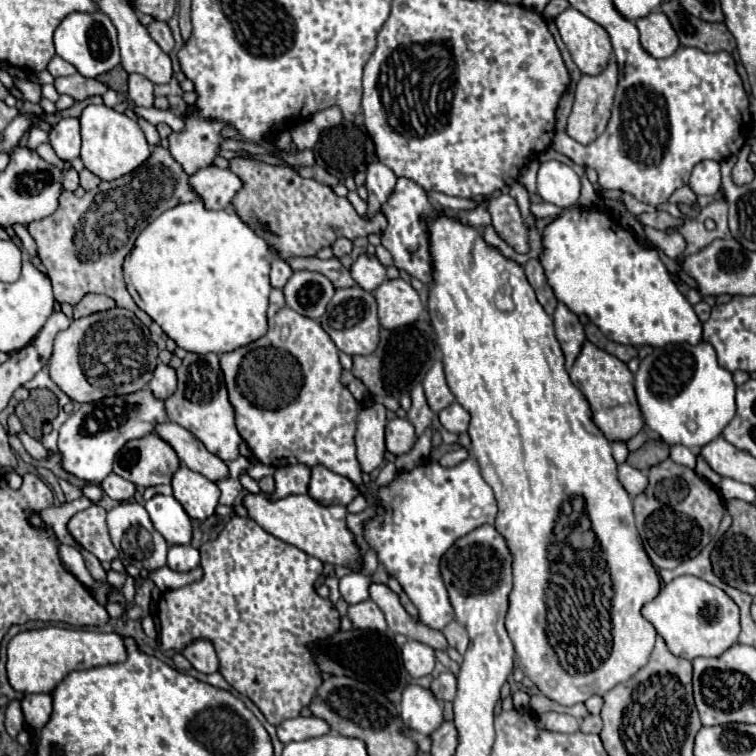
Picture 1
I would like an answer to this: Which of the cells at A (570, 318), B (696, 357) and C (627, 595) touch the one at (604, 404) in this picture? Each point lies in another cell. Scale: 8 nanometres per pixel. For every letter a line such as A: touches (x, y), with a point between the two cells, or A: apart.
A: touches (578, 355)
B: touches (638, 401)
C: touches (589, 405)

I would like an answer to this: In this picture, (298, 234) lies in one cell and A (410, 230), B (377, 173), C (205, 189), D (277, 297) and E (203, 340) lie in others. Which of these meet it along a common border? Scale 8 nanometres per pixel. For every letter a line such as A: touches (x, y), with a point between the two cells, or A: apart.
A: touches (386, 221)
B: touches (371, 218)
C: touches (240, 189)
D: apart
E: touches (253, 230)

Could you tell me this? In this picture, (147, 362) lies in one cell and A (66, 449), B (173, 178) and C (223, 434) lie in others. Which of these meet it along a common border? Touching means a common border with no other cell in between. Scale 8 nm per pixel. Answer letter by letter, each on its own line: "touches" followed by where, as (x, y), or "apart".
A: touches (112, 395)
B: touches (134, 314)
C: apart

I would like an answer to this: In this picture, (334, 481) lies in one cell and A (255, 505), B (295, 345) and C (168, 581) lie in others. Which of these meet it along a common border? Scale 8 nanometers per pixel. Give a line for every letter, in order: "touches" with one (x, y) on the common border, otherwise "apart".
A: touches (322, 503)
B: touches (334, 472)
C: apart

